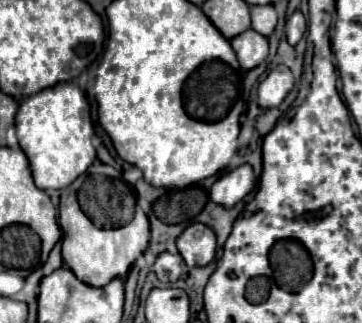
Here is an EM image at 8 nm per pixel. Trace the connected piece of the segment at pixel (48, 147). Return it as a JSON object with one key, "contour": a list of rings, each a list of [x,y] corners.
{"contour":[[[58,83],[24,99],[16,113],[16,135],[26,153],[38,189],[64,189],[96,159],[92,119],[86,95],[76,83]]]}

